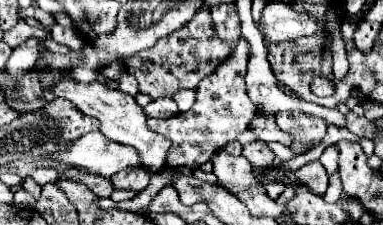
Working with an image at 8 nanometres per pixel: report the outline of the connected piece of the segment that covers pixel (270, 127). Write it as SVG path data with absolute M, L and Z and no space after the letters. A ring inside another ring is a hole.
M258 112L256 118L254 118L254 124L250 122L250 130L256 134L258 140L262 142L280 142L284 146L290 146L292 144L292 136L282 132L276 122L274 122L274 116L272 114L264 114L264 112Z

